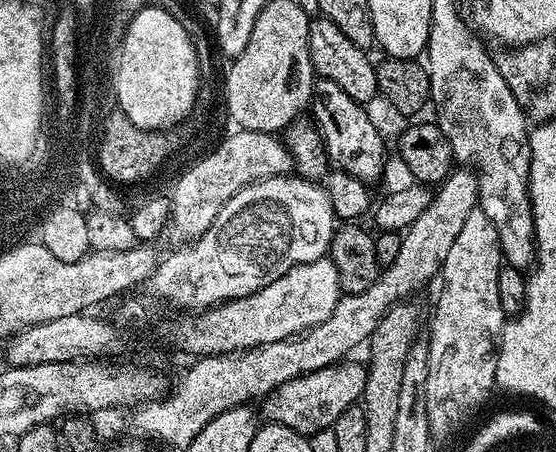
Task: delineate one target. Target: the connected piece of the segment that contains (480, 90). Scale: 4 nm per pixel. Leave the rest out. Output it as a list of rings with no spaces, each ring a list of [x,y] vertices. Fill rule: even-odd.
[[[483,42],[477,46],[477,76],[469,78],[469,82],[460,87],[454,87],[447,95],[441,97],[437,102],[437,115],[435,115],[437,127],[443,132],[443,136],[447,136],[447,140],[453,149],[453,157],[458,163],[464,164],[466,167],[472,168],[477,175],[477,201],[479,209],[485,213],[487,220],[491,220],[491,224],[495,224],[495,232],[499,234],[499,244],[501,245],[501,257],[508,265],[514,266],[516,270],[522,272],[528,271],[535,261],[537,253],[537,241],[535,240],[535,230],[533,228],[533,213],[531,212],[531,204],[529,203],[529,169],[531,168],[531,148],[529,147],[529,135],[531,133],[531,122],[527,117],[521,105],[515,100],[515,96],[511,92],[511,88],[507,88],[507,80],[503,80],[503,76],[499,72],[494,55],[489,55],[489,50]]]

